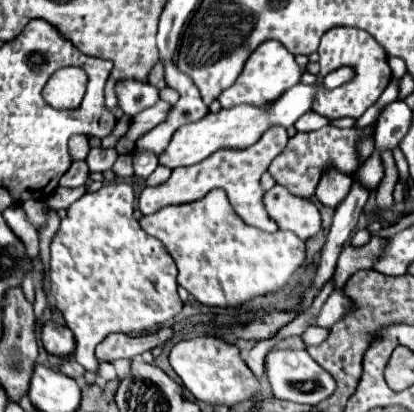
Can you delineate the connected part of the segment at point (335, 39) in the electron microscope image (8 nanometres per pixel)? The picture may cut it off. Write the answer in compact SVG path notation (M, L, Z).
M333 27L329 29L323 37L321 37L321 45L319 45L319 65L321 65L321 73L317 79L325 77L329 71L349 65L357 71L355 79L345 83L343 87L335 89L335 91L327 91L327 93L319 93L317 101L313 105L313 111L329 117L329 119L339 119L339 117L353 117L359 119L369 105L373 105L379 95L383 93L383 89L387 87L387 83L391 81L391 69L387 65L387 53L383 51L383 47L363 29L355 29L355 27Z

